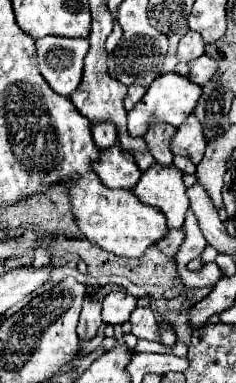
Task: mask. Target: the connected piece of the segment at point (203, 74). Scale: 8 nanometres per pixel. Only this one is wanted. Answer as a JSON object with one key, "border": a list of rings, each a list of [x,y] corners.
{"border":[[[201,56],[201,58],[197,58],[197,60],[193,60],[193,62],[189,62],[189,66],[191,66],[191,80],[195,82],[195,84],[205,84],[205,82],[211,82],[211,78],[213,78],[213,74],[217,72],[217,62],[213,62],[209,56]]]}

